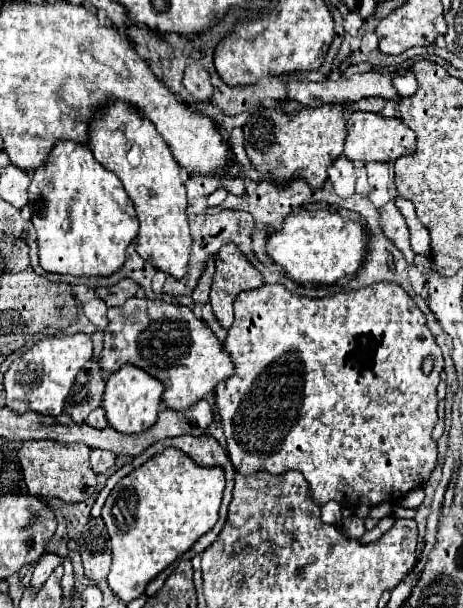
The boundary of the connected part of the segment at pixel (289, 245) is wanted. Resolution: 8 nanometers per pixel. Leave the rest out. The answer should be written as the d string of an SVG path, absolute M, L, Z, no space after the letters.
M305 210L289 214L281 228L267 238L267 254L279 264L287 278L315 284L335 284L341 278L355 276L365 258L365 230L357 220L329 210Z

